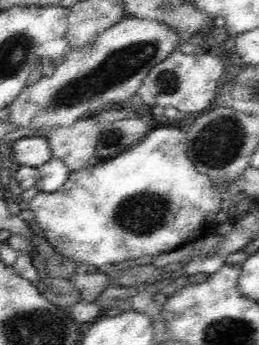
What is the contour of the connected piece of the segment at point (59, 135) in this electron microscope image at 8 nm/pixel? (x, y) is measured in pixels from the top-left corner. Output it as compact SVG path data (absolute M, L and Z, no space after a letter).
M95 116L84 117L69 127L47 129L51 157L63 161L70 172L79 171L91 157L95 157L101 125Z

